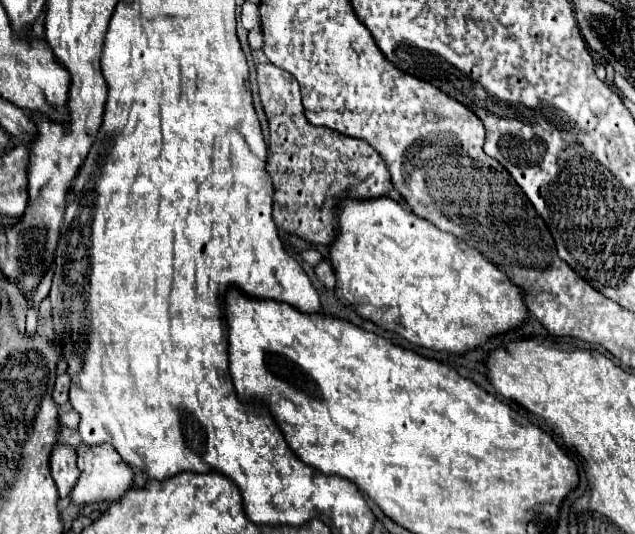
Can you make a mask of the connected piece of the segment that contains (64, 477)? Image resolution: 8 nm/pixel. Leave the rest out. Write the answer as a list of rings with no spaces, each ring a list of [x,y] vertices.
[[[58,444],[50,456],[50,468],[52,468],[52,478],[58,486],[60,498],[68,498],[68,494],[72,492],[72,488],[80,476],[80,470],[76,468],[74,446]]]

